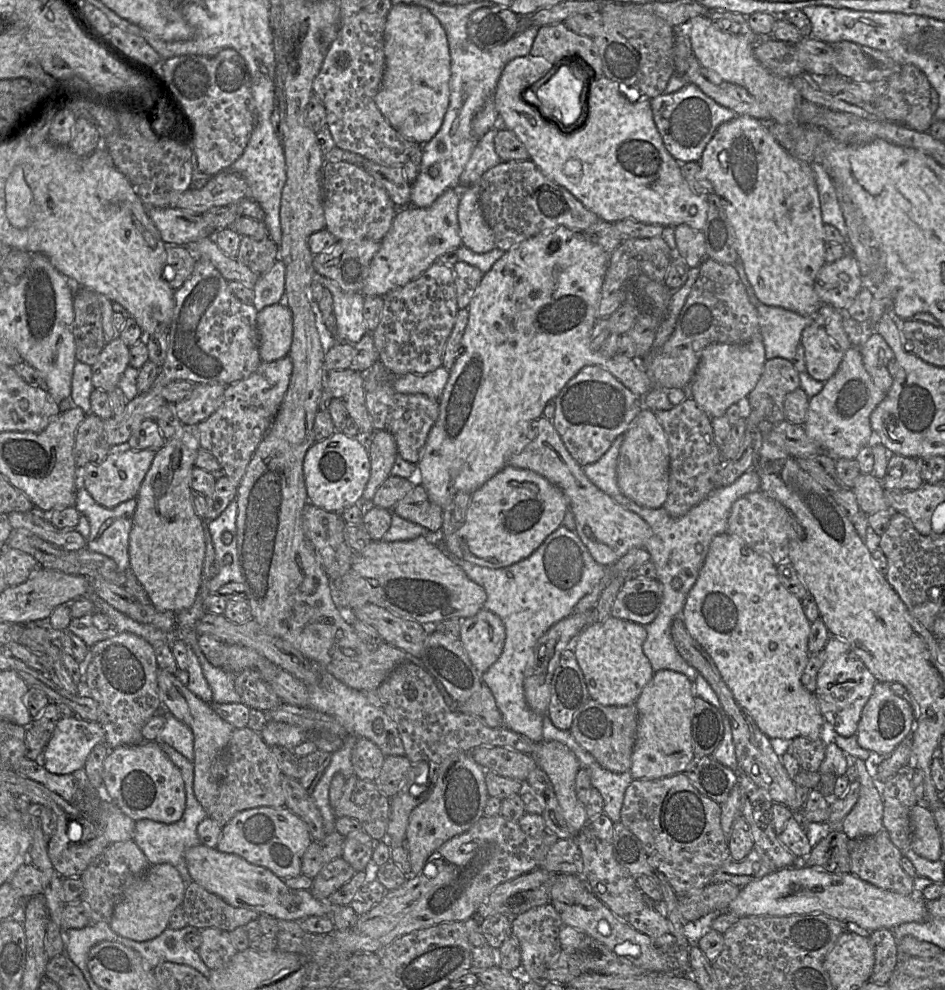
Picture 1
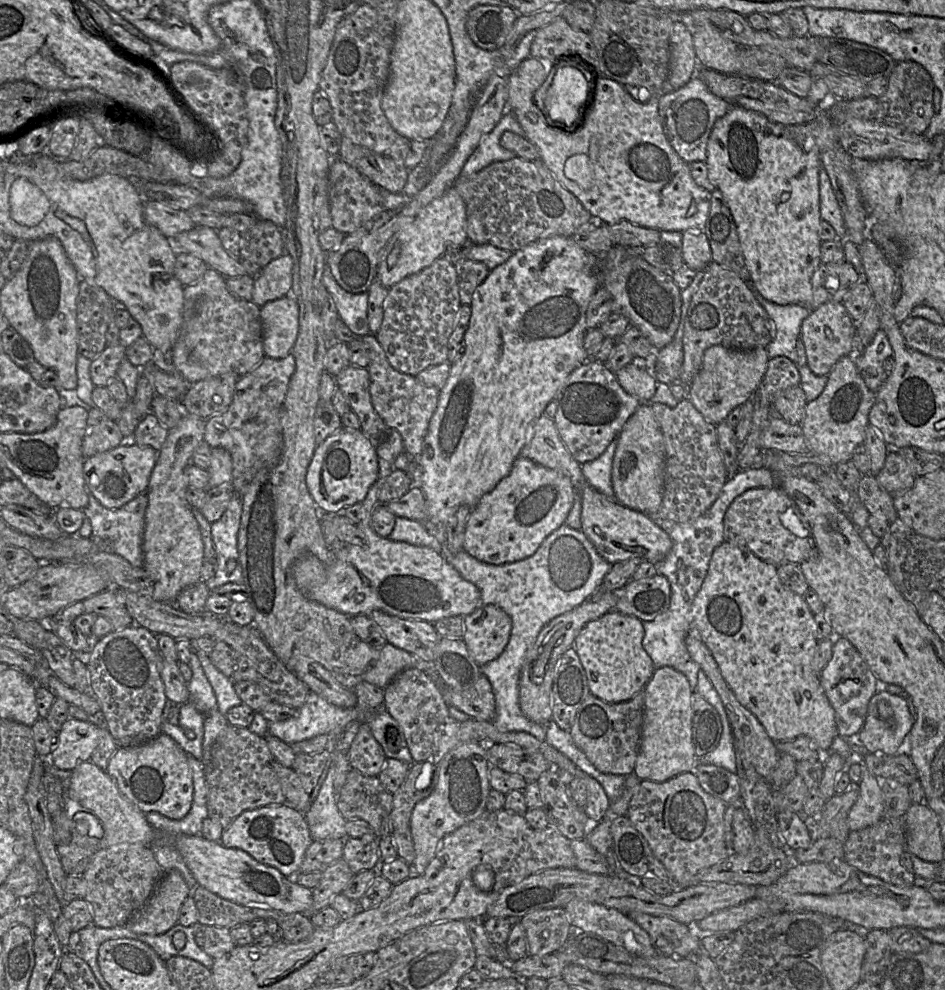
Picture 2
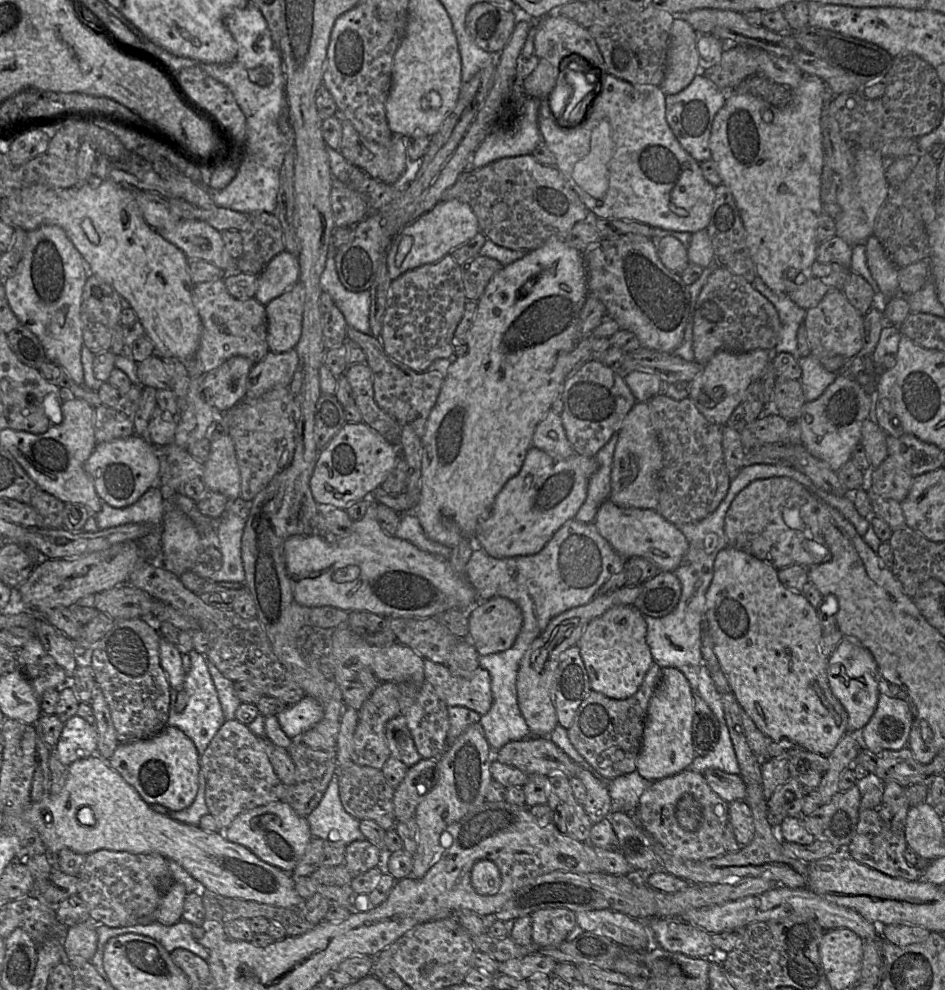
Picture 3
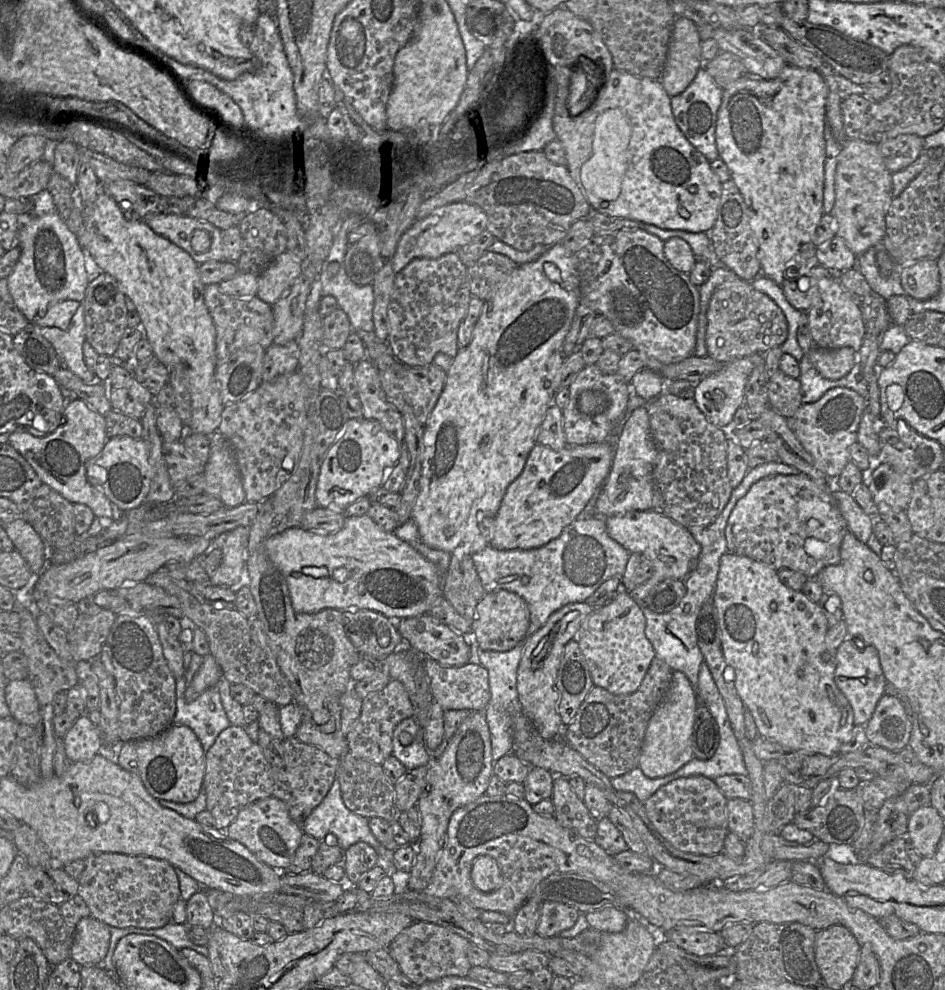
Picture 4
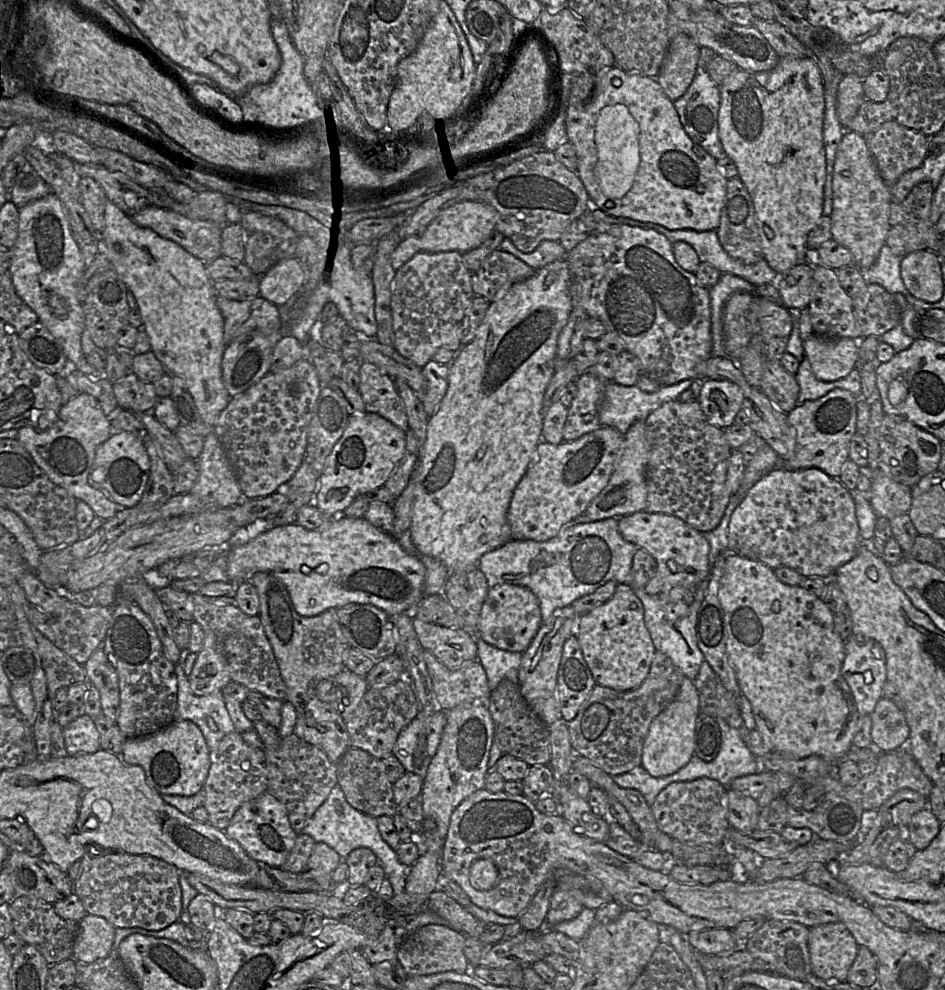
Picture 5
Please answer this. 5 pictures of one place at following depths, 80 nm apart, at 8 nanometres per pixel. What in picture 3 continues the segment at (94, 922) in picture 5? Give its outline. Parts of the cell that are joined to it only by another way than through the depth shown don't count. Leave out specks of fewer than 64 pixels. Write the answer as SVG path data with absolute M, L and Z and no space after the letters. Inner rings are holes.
M91 921L68 927L67 934L62 941L65 960L81 957L90 962L97 951L97 943L96 924Z

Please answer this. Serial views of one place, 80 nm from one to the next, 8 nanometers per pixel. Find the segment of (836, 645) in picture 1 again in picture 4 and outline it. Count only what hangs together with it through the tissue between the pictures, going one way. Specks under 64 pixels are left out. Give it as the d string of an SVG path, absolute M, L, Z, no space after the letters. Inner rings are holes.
M847 637L836 651L834 681L853 710L854 725L866 725L884 694L887 682L877 649L869 644L865 644L864 647L856 646L853 637Z

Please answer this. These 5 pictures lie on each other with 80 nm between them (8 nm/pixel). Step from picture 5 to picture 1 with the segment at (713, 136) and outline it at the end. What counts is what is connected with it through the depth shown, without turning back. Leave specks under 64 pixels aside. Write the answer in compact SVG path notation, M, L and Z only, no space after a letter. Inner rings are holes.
M690 82L674 93L663 93L651 98L650 104L663 143L671 156L680 164L699 162L717 128L737 116L734 111L721 106Z

